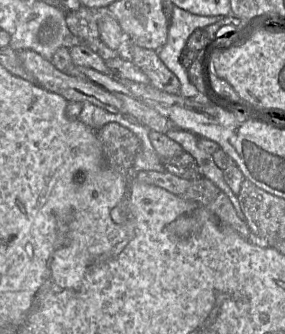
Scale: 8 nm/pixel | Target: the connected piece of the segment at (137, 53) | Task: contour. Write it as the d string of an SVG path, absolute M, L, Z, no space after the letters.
M127 40L127 59L150 80L150 84L170 94L180 94L178 77L160 59L157 50L143 48Z

